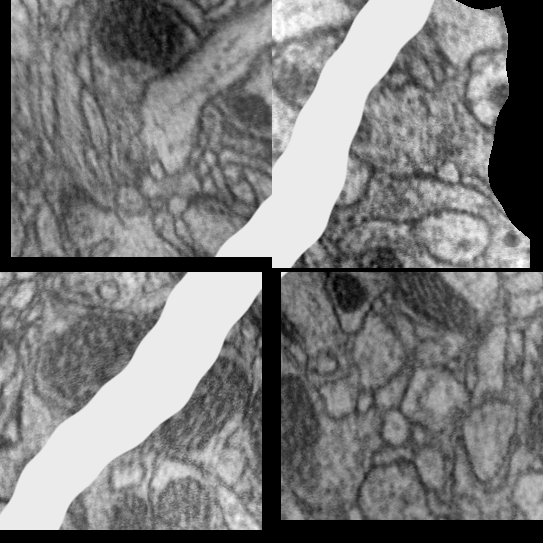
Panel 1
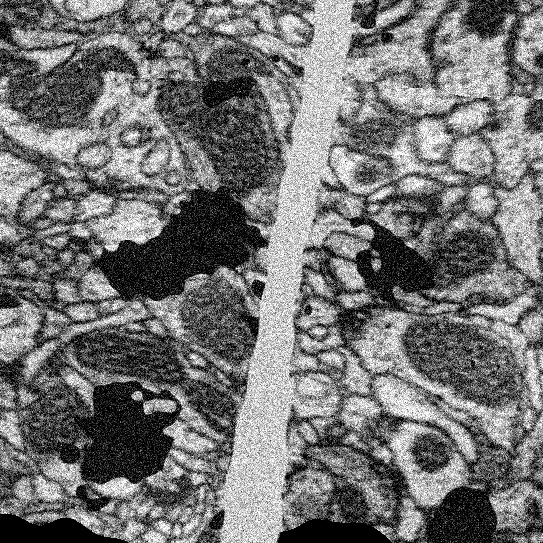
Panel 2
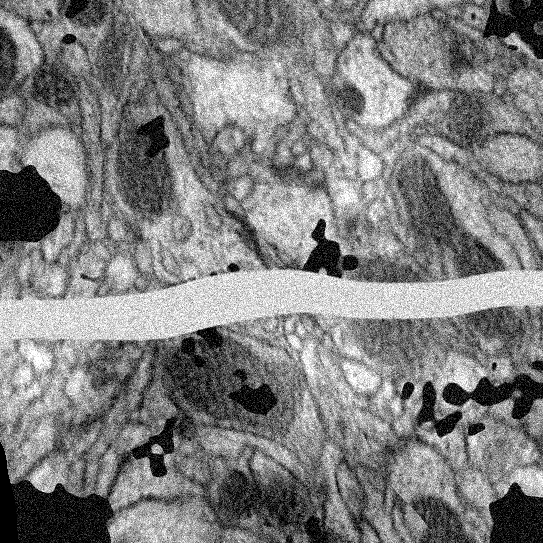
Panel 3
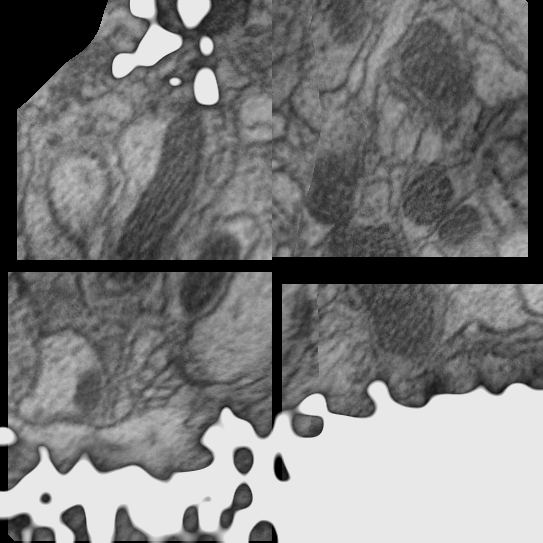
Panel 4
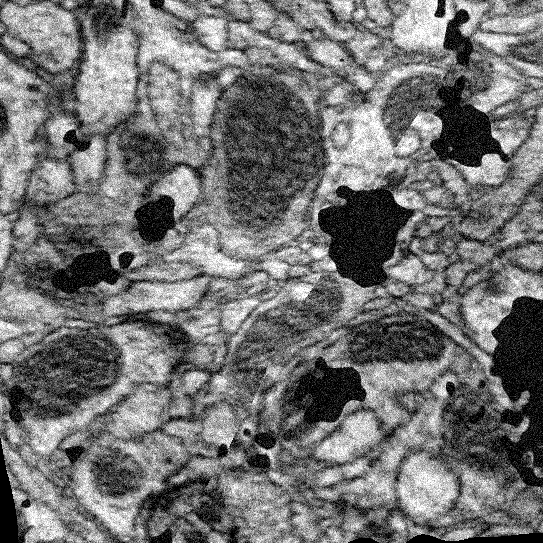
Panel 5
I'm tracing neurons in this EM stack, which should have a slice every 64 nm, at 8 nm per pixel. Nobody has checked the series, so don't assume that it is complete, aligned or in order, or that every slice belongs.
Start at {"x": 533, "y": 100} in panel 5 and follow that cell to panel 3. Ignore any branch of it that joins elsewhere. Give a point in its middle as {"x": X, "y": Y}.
{"x": 167, "y": 93}

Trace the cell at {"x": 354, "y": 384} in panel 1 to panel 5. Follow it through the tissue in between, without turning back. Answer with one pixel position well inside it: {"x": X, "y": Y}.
{"x": 237, "y": 311}

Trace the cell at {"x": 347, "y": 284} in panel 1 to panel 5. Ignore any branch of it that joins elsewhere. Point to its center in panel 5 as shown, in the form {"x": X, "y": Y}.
{"x": 411, "y": 270}

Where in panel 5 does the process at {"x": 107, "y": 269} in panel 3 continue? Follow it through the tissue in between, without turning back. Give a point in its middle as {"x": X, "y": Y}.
{"x": 327, "y": 53}

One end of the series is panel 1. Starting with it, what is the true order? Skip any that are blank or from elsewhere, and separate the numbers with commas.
1, 4, 3, 2, 5

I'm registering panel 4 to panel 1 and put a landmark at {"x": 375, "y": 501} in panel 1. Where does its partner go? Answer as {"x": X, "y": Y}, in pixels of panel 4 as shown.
{"x": 336, "y": 69}

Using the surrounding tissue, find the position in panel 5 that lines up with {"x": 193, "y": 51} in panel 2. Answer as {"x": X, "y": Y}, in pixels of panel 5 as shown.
{"x": 321, "y": 99}

